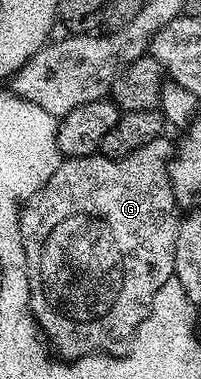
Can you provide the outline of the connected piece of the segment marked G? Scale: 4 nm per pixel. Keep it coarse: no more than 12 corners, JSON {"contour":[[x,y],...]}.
{"contour":[[163,136],[59,161],[20,210],[59,359],[129,343],[174,277]]}

